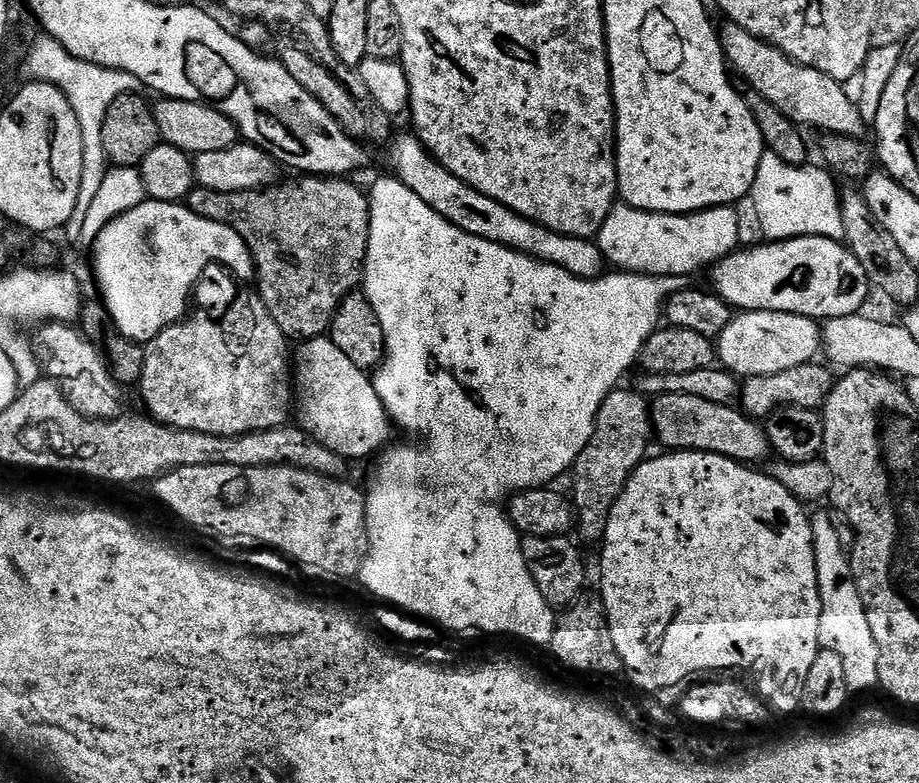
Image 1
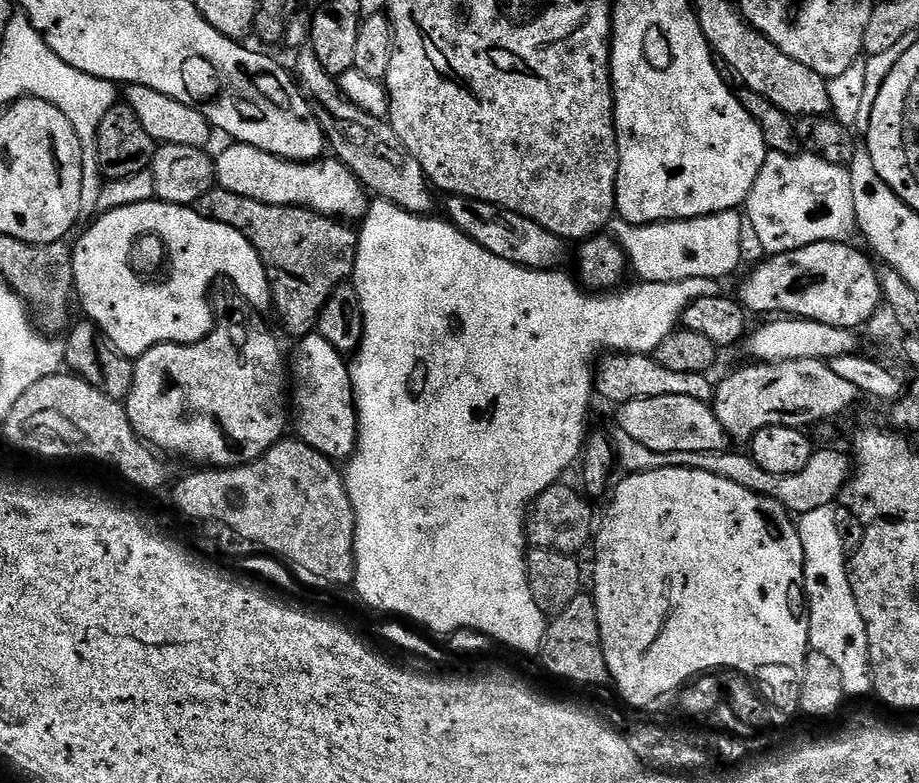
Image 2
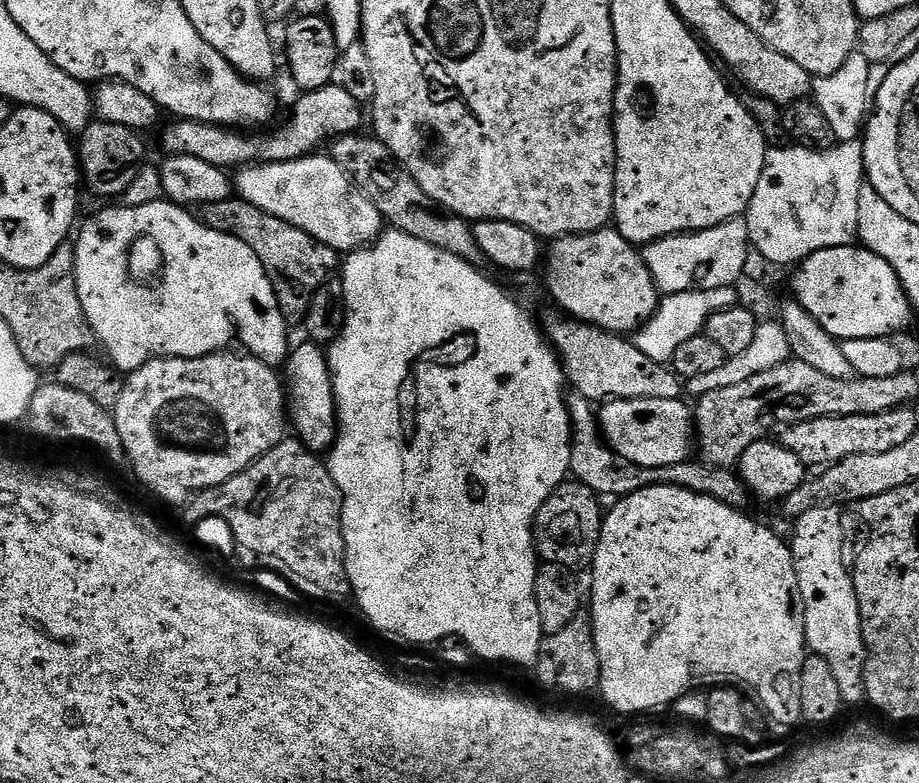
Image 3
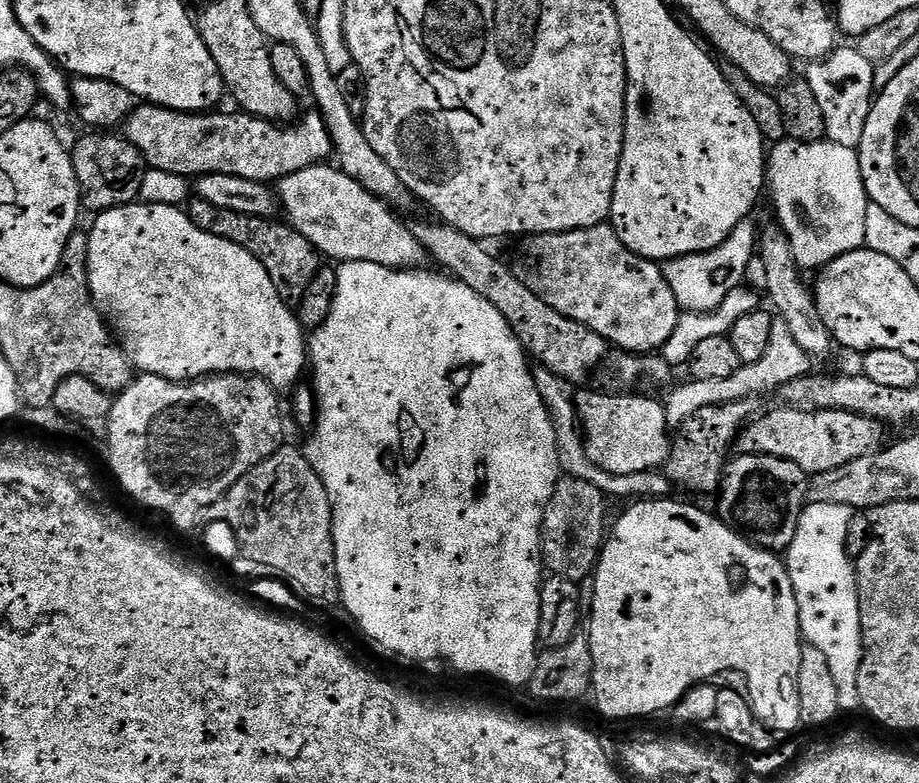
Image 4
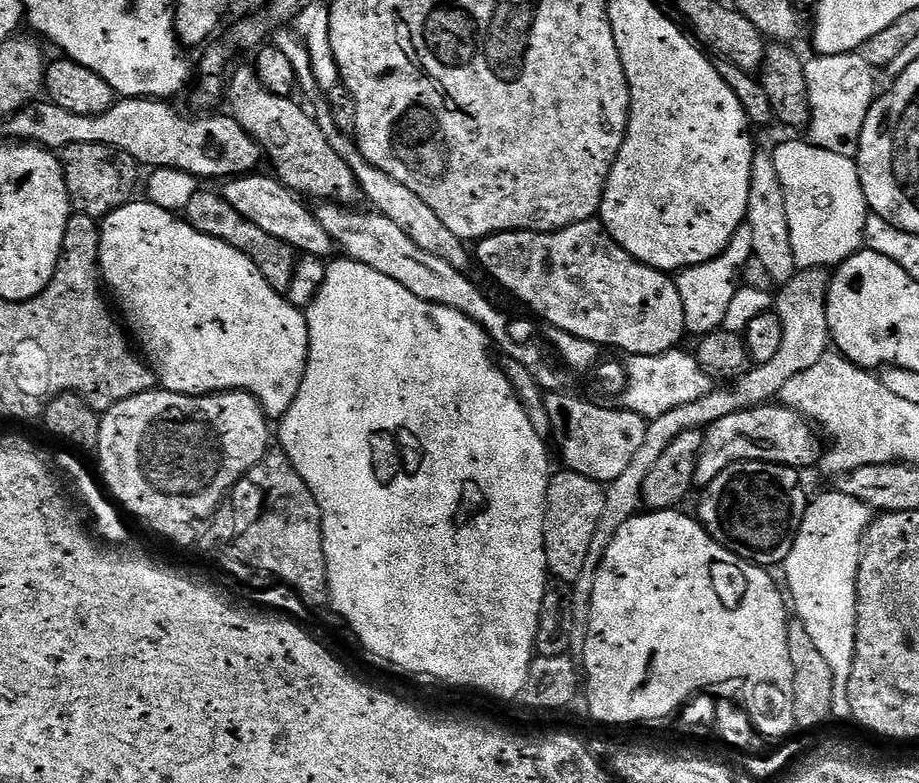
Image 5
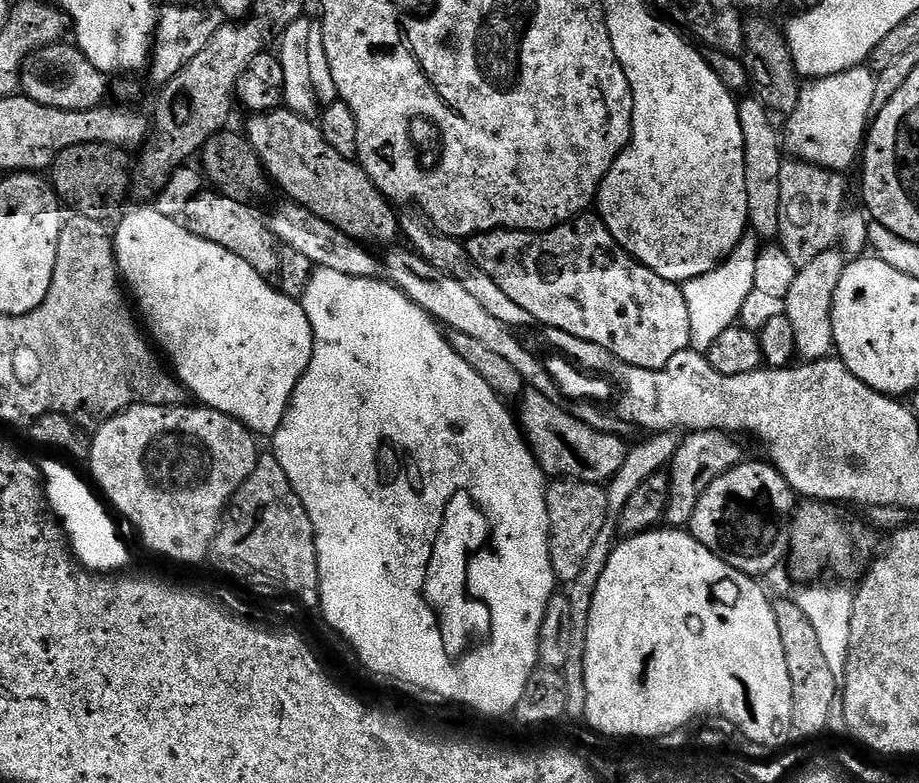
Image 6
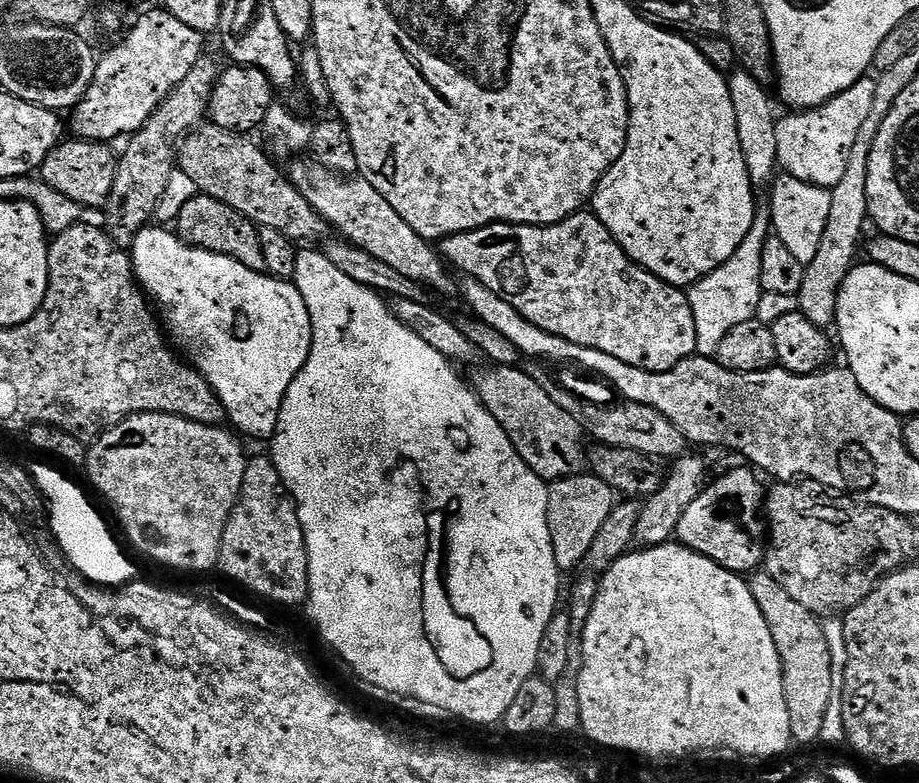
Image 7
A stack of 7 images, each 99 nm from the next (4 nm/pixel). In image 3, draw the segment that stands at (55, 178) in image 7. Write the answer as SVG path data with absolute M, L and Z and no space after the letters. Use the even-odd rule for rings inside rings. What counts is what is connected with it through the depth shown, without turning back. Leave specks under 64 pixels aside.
M95 122L78 140L78 168L82 173L82 184L96 196L123 197L123 194L138 178L141 168L145 167L144 140L139 131L126 126L114 126Z

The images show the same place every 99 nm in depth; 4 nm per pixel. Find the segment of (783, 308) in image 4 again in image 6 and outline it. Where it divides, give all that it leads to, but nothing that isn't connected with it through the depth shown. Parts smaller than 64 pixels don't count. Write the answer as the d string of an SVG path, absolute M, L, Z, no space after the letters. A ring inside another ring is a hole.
M754 96L742 100L739 108L739 121L742 124L744 157L746 158L746 202L748 222L751 231L765 236L772 242L780 234L780 176L784 154L780 147L780 134L775 130L773 117L764 104Z

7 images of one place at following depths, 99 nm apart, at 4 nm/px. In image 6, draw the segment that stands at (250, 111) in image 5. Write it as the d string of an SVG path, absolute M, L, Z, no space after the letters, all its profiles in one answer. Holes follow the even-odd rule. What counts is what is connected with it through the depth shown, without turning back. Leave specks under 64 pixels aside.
M287 110L257 112L247 118L248 143L258 154L271 183L275 187L277 184L291 203L301 204L306 210L318 214L318 218L342 230L342 234L365 246L397 243L397 209L380 193L378 186L370 182L355 159L338 154L338 150L326 142L319 123Z

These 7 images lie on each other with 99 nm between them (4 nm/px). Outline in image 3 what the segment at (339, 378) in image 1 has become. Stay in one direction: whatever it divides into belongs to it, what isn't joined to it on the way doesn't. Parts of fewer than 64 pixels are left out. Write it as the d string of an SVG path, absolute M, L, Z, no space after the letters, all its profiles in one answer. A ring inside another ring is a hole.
M303 342L291 349L286 361L286 416L295 439L301 440L309 450L324 454L336 440L336 399L332 389L332 371L328 369L328 357L319 344Z

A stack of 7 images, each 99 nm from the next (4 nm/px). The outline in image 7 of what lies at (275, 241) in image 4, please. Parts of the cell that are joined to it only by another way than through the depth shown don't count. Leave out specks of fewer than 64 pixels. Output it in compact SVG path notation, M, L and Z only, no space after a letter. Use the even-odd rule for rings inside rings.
M203 194L193 196L176 216L174 231L185 244L191 244L193 248L204 248L207 252L229 256L255 272L265 271L257 225L214 198Z

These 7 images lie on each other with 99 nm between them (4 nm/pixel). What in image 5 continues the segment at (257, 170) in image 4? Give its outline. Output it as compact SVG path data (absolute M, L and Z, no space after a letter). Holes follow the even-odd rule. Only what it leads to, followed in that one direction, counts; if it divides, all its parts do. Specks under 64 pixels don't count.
M120 98L117 99L111 106L110 110L106 110L102 114L97 116L87 116L86 114L74 114L70 110L62 110L62 106L51 102L37 102L35 104L29 104L28 107L22 109L11 117L7 121L6 127L8 127L9 137L15 138L20 142L27 142L30 144L39 144L42 148L49 150L63 150L74 146L75 144L97 144L98 146L110 146L114 150L122 150L126 154L130 154L130 158L134 158L137 165L148 167L148 170L155 170L157 168L172 168L176 172L185 172L191 176L199 178L201 181L212 180L215 176L224 176L223 178L235 178L245 174L252 174L257 171L256 168L262 161L262 153L260 151L260 143L254 138L250 138L250 134L236 121L230 114L224 114L224 116L204 116L201 120L191 120L188 116L179 116L174 109L171 108L171 103L165 102L160 98Z

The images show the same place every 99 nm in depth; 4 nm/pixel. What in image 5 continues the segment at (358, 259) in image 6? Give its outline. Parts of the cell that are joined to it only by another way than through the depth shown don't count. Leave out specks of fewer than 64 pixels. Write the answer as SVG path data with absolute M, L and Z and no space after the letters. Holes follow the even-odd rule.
M245 174L229 179L225 188L222 188L222 195L242 218L250 218L254 226L266 230L274 238L282 238L290 247L295 248L297 253L305 256L318 256L328 258L337 251L336 243L322 230L322 222L318 222L315 211L307 208L305 201L299 195L293 194L281 180L275 175L260 176L261 174Z

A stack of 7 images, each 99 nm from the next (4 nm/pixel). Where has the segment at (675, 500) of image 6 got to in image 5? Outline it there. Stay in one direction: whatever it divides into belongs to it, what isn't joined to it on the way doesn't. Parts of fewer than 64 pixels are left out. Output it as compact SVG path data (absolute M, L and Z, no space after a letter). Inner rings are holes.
M779 402L757 404L754 408L744 408L741 412L726 414L726 418L718 418L706 429L704 446L700 451L696 467L697 489L703 490L726 470L742 462L766 462L781 464L787 468L805 470L815 469L822 455L822 436L807 420L792 408L785 408Z

